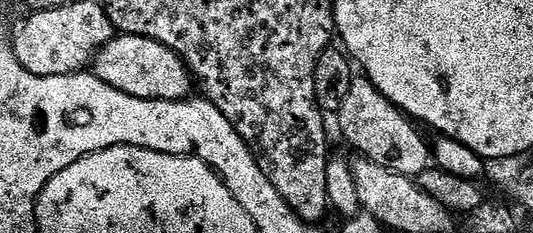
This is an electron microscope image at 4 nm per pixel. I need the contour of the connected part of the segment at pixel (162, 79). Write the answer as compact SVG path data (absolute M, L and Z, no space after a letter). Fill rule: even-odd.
M113 36L112 41L96 53L94 76L126 95L134 95L134 99L180 101L194 89L194 78L181 57L170 51L170 47L145 37Z

